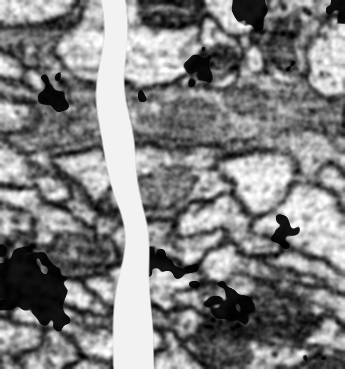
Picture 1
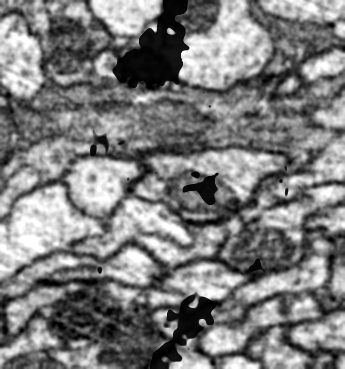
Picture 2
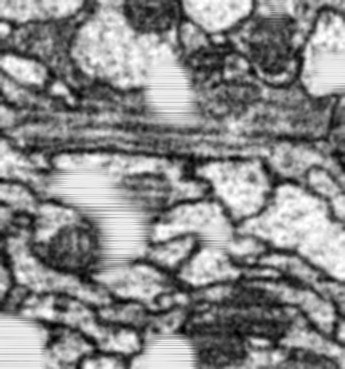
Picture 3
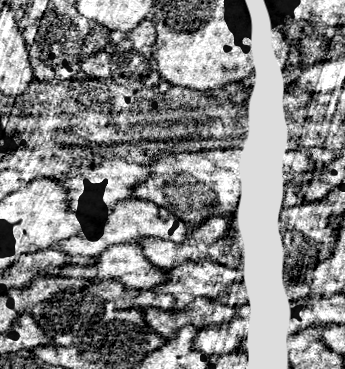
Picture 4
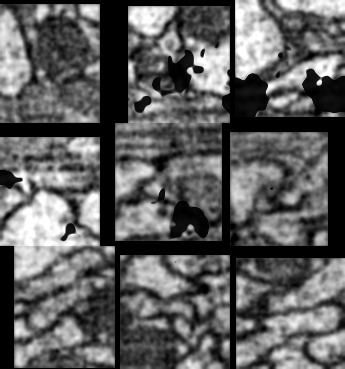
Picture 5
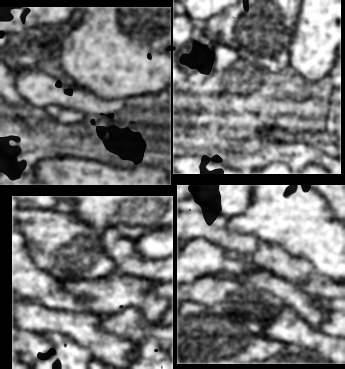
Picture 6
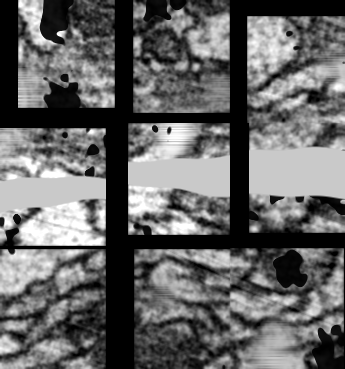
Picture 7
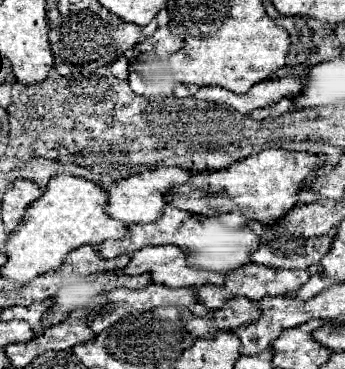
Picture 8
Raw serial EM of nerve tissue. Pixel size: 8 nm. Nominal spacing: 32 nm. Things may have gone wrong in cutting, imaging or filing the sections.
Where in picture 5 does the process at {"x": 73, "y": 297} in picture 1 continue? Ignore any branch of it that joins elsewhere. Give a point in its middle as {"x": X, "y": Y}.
{"x": 322, "y": 288}

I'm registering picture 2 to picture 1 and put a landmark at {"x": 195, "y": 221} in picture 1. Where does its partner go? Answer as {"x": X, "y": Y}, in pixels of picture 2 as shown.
{"x": 161, "y": 223}

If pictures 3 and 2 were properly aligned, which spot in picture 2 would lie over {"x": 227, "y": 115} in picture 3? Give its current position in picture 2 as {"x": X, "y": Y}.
{"x": 117, "y": 115}

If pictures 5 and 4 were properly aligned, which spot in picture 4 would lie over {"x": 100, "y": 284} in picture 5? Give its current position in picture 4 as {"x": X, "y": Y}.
{"x": 65, "y": 285}

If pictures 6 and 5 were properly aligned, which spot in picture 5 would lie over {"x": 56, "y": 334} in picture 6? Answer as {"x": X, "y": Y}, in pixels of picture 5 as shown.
{"x": 305, "y": 335}

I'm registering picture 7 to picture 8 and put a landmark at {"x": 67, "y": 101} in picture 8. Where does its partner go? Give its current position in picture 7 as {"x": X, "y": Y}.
{"x": 84, "y": 70}

